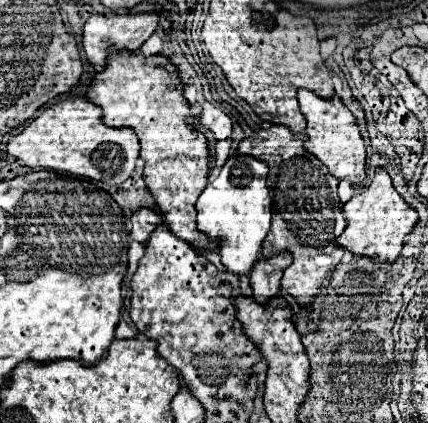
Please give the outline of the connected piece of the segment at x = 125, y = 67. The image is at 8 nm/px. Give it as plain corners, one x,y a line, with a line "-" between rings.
112,54
106,68
96,74
88,98
102,106
104,124
110,128
128,126
140,140
140,158
146,162
144,180
156,198
162,218
172,234
198,250
214,250
196,228
196,200
208,184
208,142
194,130
190,104
184,98
176,66
164,56
144,58
142,54

